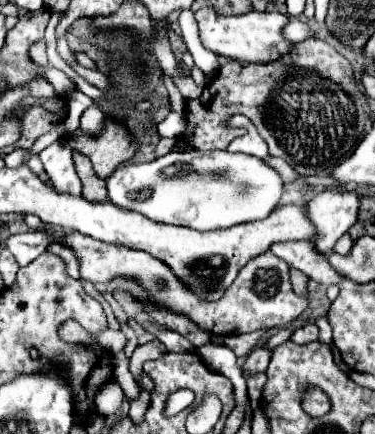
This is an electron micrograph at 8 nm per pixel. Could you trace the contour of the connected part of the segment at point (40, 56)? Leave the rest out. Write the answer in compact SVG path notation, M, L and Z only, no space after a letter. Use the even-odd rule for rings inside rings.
M41 39L41 41L37 41L35 45L33 45L33 49L29 51L29 55L33 57L33 61L37 63L37 65L47 65L47 51L45 51L45 41Z

